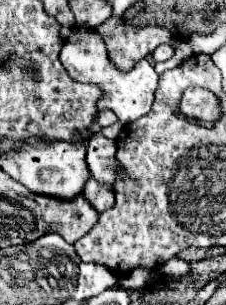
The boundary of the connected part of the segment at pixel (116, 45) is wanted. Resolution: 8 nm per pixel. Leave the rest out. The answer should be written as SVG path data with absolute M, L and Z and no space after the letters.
M111 16L94 28L106 41L110 59L124 71L134 67L140 59L148 57L158 45L166 43L176 47L178 41L160 26L127 26L122 18Z

